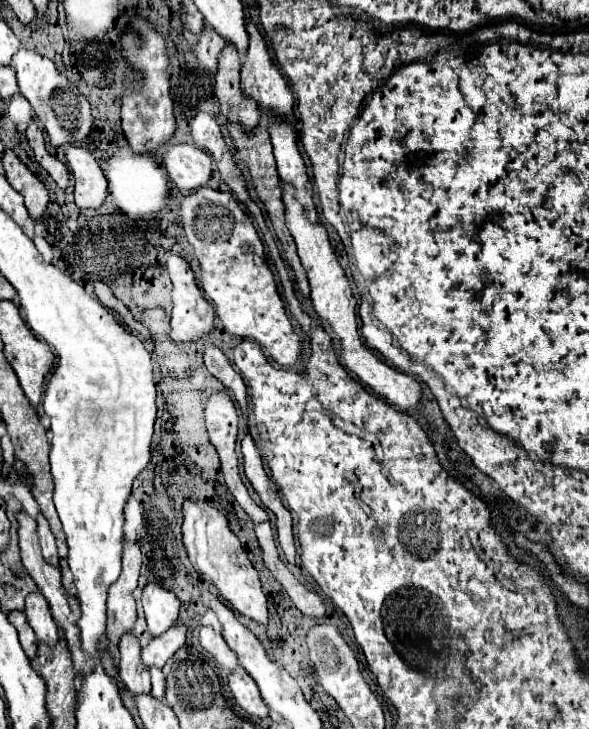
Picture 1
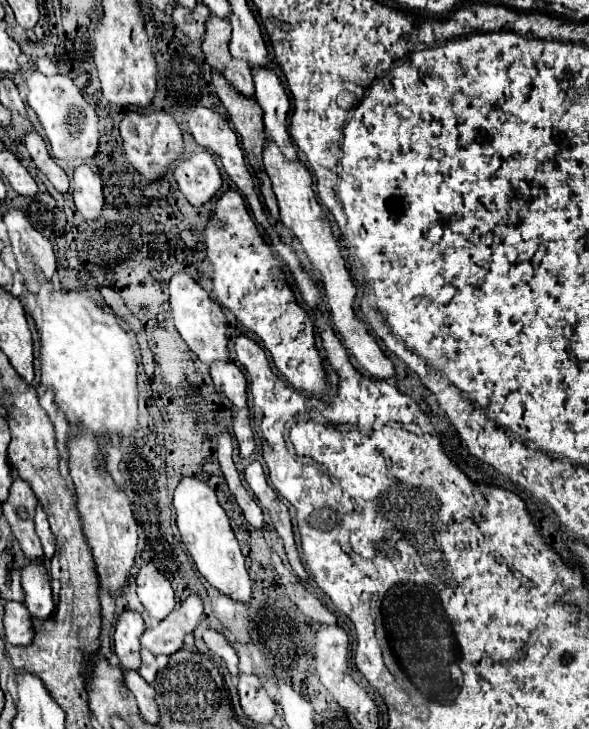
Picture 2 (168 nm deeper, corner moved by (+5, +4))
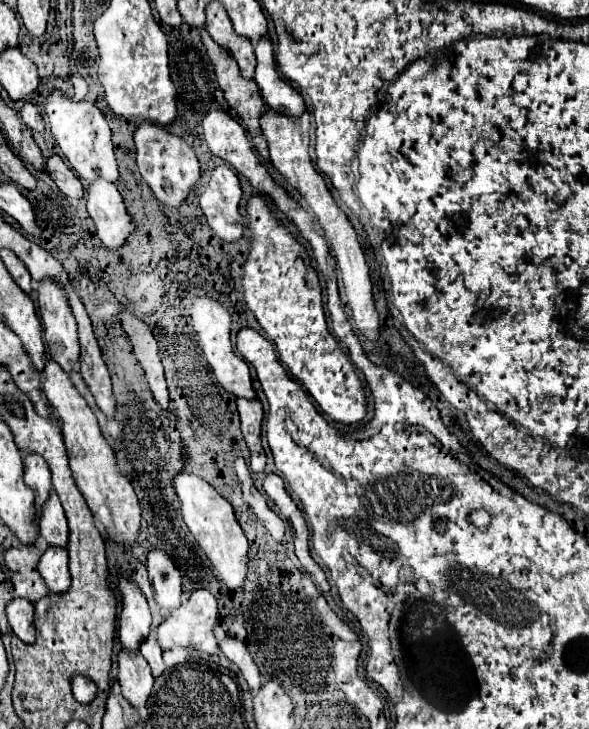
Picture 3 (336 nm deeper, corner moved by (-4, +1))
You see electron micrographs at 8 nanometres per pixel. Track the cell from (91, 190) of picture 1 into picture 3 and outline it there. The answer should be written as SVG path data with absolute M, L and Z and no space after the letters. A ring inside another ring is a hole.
M104 179L94 181L88 189L88 213L96 223L102 245L110 251L120 249L136 229L136 223L128 215L120 191L114 183L108 183Z

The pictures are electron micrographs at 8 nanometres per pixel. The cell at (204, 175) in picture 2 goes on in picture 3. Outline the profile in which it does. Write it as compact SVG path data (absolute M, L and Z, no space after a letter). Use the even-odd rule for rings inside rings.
M220 165L212 171L210 183L200 195L200 207L212 233L224 243L232 245L246 237L244 217L240 213L242 187L236 171Z

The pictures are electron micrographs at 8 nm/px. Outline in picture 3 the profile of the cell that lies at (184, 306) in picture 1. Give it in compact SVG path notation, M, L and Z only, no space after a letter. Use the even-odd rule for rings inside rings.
M200 297L194 301L192 305L192 311L190 311L190 317L192 317L192 325L194 325L194 331L198 333L198 339L200 339L200 347L218 379L218 383L230 391L234 397L244 397L244 399L256 399L256 389L252 387L252 379L250 379L250 369L246 365L244 359L240 359L232 347L232 341L230 341L230 313L224 309L224 305L220 305L218 301L214 299L208 299L208 297Z

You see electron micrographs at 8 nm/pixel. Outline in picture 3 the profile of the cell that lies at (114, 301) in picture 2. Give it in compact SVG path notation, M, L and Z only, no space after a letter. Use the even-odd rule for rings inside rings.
M126 309L120 311L120 321L122 321L122 327L128 333L132 345L134 345L134 355L146 373L146 379L150 383L150 389L152 389L156 403L166 411L170 397L168 397L168 389L166 389L162 363L158 357L158 345L156 345L156 339L152 335L150 327L144 321L140 321L138 317L134 317L132 313L128 313Z

